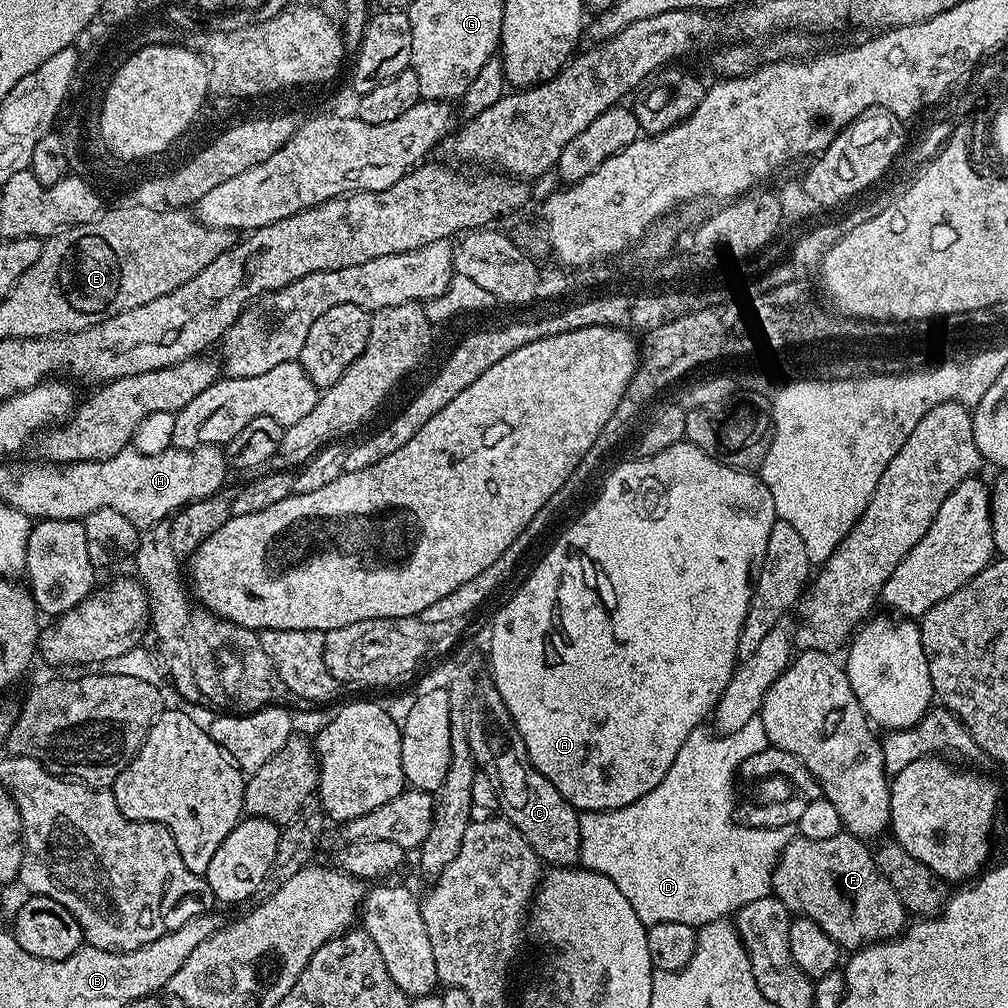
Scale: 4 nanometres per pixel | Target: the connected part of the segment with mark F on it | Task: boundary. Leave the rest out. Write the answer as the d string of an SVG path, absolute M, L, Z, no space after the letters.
M841 830L834 834L834 838L818 838L811 840L802 835L797 835L782 850L778 862L772 871L771 895L777 896L786 905L789 913L796 916L808 916L841 949L855 950L866 944L878 944L882 940L890 940L893 936L899 936L906 927L906 913L898 894L894 894L894 886L886 882L886 878L878 870L873 849L865 841L851 836L849 832Z

